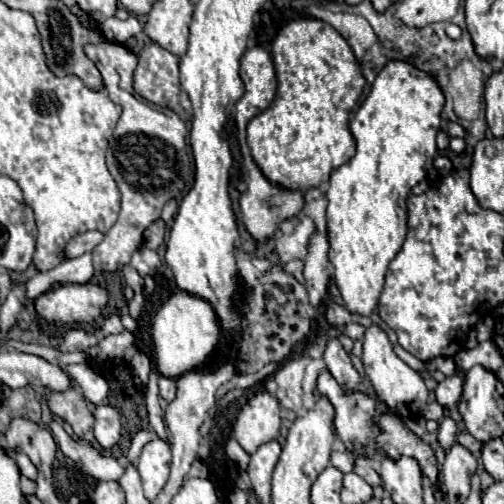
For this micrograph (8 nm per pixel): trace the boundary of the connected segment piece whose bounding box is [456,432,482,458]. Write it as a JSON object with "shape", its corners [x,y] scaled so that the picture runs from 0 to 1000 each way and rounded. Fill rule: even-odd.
{"shape":[[[913,857],[913,861],[905,865],[905,873],[909,873],[917,885],[925,885],[944,909],[952,909],[952,889],[956,889],[956,881],[952,881],[937,861],[929,861],[929,857]]]}

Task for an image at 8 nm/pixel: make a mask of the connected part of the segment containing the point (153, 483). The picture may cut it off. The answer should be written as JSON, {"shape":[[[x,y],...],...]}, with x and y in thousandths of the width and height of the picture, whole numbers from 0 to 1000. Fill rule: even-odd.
{"shape":[[[306,869],[294,877],[274,909],[274,933],[286,964],[286,984],[306,992],[313,976],[325,968],[337,940],[337,881],[321,869]]]}

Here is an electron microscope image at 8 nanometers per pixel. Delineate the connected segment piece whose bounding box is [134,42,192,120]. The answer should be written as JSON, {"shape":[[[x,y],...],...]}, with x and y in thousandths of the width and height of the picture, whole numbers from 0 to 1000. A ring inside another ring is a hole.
{"shape":[[[306,83],[290,87],[278,103],[278,123],[266,143],[266,179],[282,194],[290,194],[313,210],[341,214],[349,226],[357,226],[361,238],[373,238],[381,230],[381,214],[377,214],[377,198],[373,198],[369,183],[357,175],[357,163],[353,163],[353,119],[357,119],[353,111],[337,107],[333,99],[317,95],[313,87],[306,87]]]}

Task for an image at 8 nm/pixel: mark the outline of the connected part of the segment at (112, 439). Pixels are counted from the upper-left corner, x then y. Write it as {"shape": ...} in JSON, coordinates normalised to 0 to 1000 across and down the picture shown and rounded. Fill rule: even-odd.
{"shape":[[[190,806],[187,810],[187,869],[202,889],[222,889],[238,873],[238,821],[222,806]]]}

